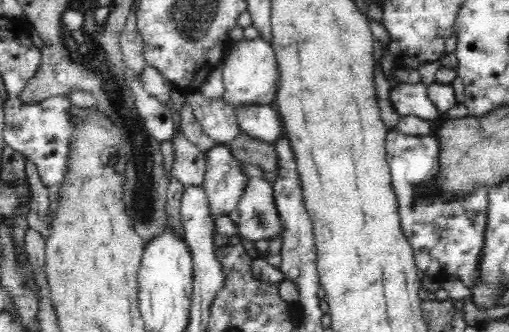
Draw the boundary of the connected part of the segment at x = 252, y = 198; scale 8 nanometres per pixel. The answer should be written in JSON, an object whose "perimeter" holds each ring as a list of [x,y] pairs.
{"perimeter":[[[238,160],[238,166],[242,170],[242,174],[246,176],[244,179],[244,189],[242,195],[236,205],[239,213],[239,222],[237,223],[238,231],[241,237],[244,237],[251,242],[268,241],[274,238],[279,238],[283,243],[283,227],[281,227],[280,214],[275,206],[273,194],[273,182],[268,181],[263,174],[262,168],[250,163],[249,161]]]}

